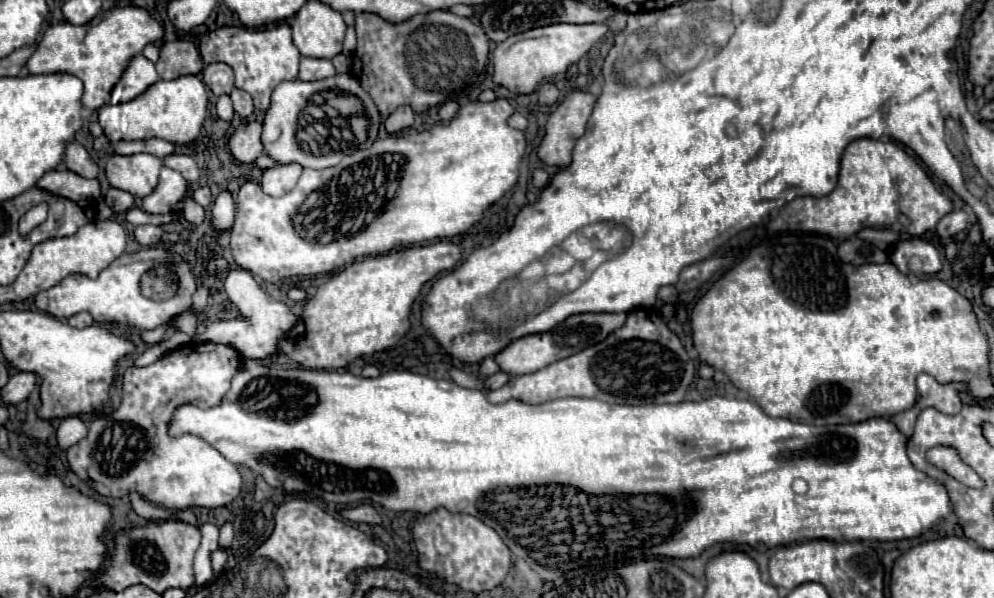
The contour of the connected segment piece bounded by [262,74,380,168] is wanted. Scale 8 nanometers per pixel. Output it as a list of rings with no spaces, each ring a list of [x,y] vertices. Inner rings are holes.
[[[336,74],[332,78],[326,78],[326,80],[318,80],[318,82],[302,82],[302,80],[292,80],[292,82],[282,82],[278,84],[278,88],[274,88],[272,92],[272,102],[270,102],[270,108],[266,110],[266,116],[264,116],[264,122],[262,122],[262,146],[264,146],[264,152],[276,162],[276,164],[290,164],[290,162],[298,162],[300,166],[306,166],[306,168],[326,168],[328,166],[328,156],[342,156],[340,152],[330,152],[330,154],[324,154],[324,156],[314,156],[314,154],[308,154],[300,148],[298,140],[296,140],[296,126],[298,126],[298,114],[302,112],[302,108],[306,106],[308,98],[314,94],[314,92],[320,92],[320,90],[332,90],[332,88],[338,88],[342,92],[350,92],[352,96],[358,96],[362,100],[362,108],[364,108],[364,114],[368,114],[368,122],[370,126],[378,126],[380,124],[380,114],[372,102],[372,98],[362,90],[362,86],[358,84],[358,80],[354,80],[350,74]]]

